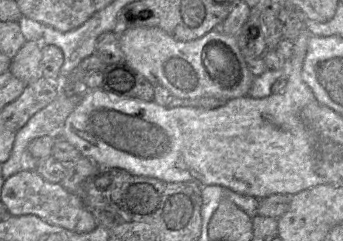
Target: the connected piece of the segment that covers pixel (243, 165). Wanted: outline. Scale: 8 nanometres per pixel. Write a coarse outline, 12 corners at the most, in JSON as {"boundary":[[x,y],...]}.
{"boundary":[[305,29],[265,98],[89,89],[61,137],[100,169],[263,199],[324,182]]}

